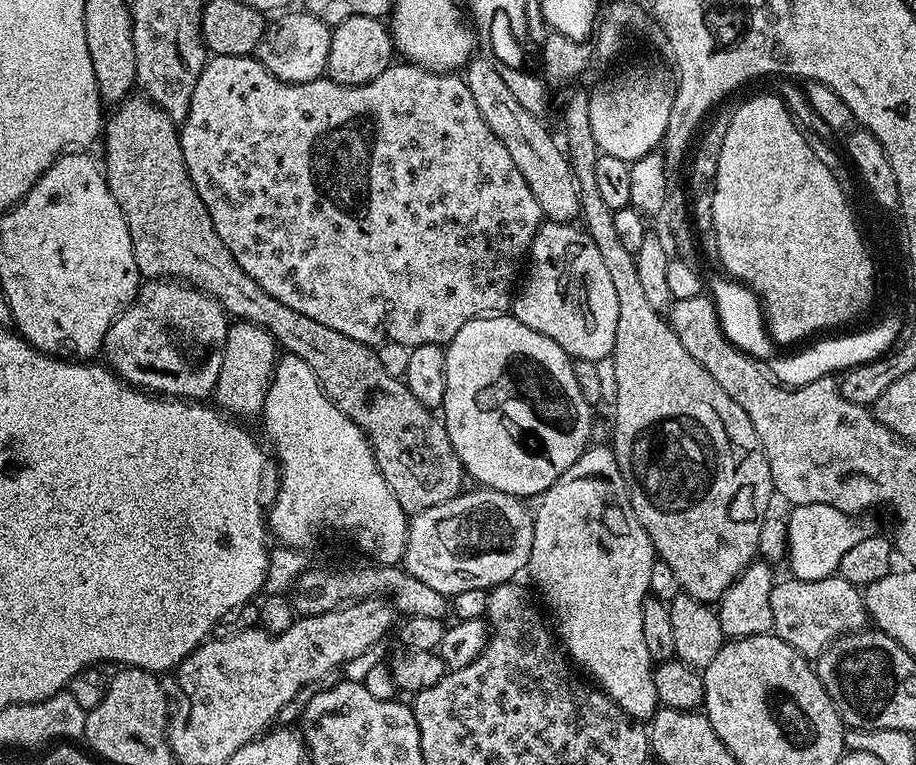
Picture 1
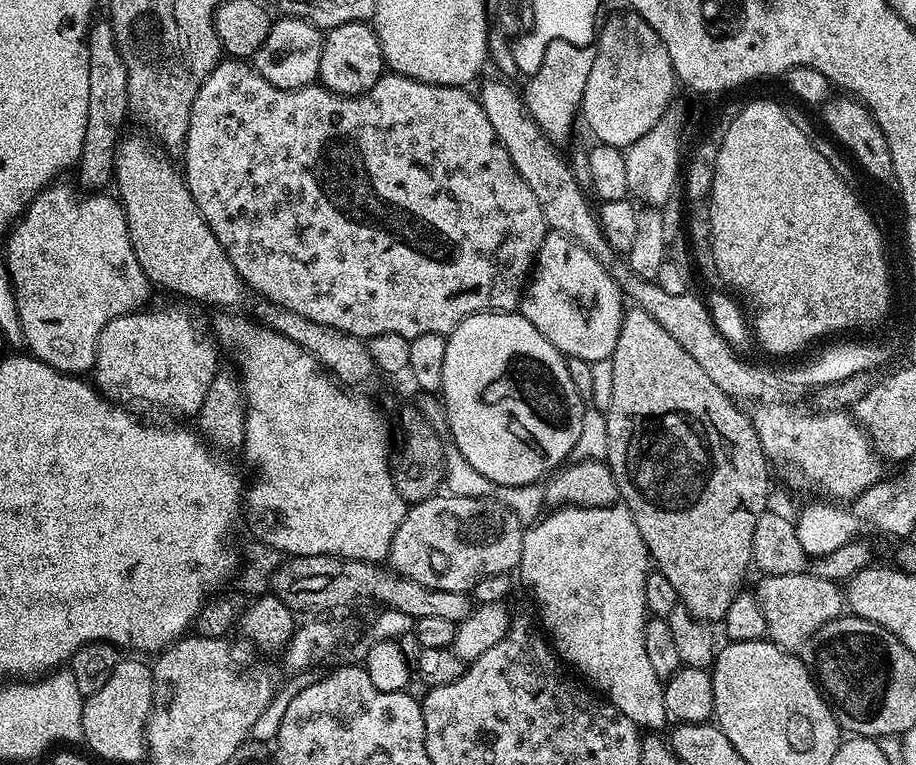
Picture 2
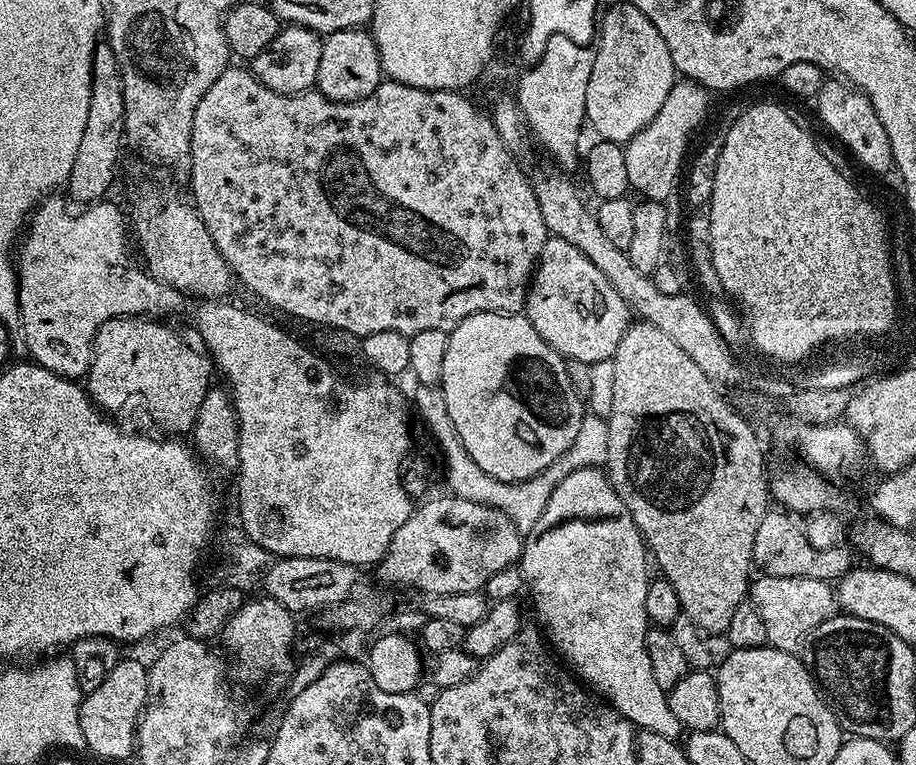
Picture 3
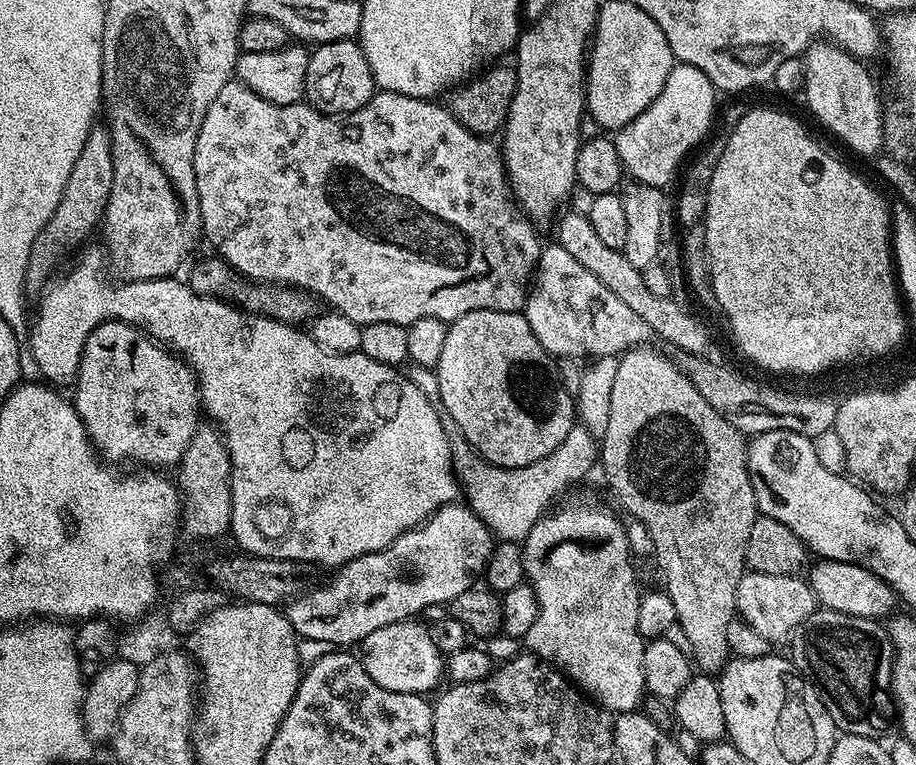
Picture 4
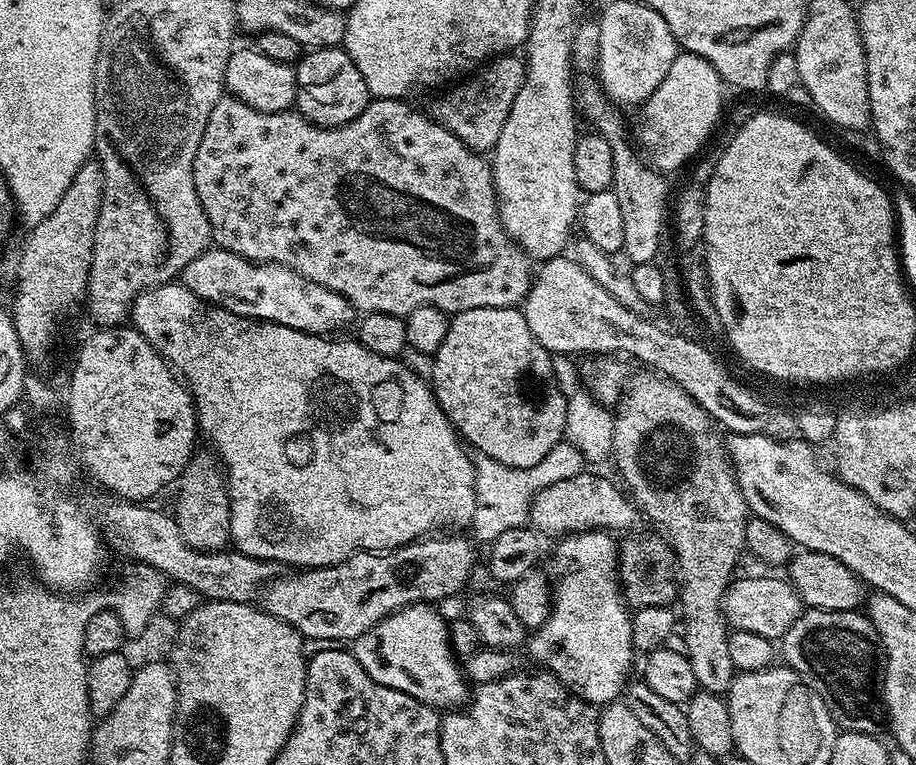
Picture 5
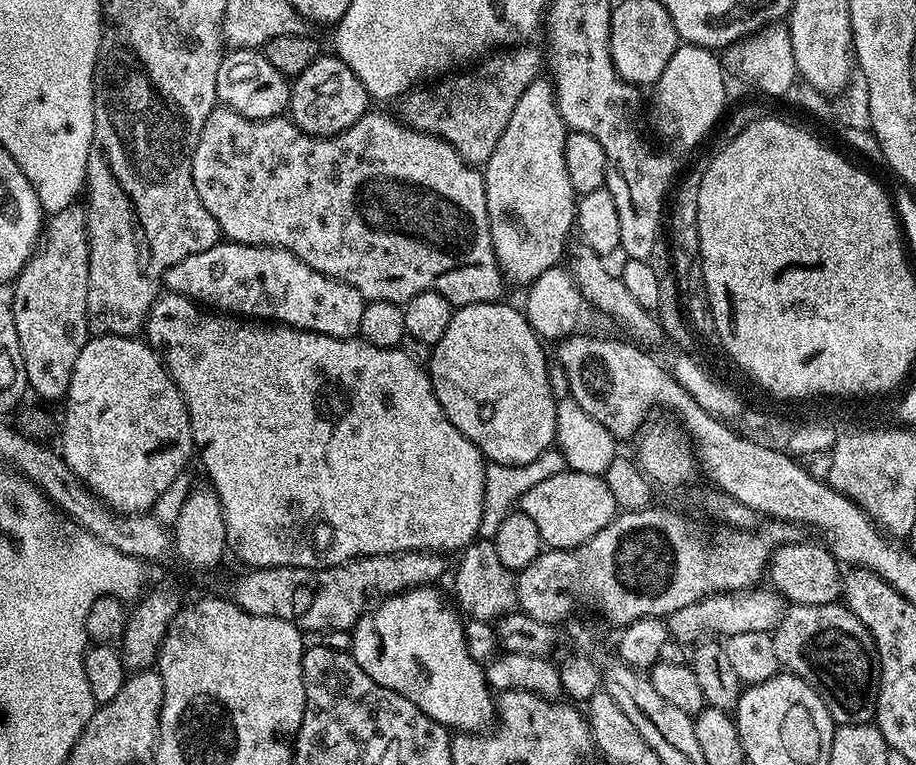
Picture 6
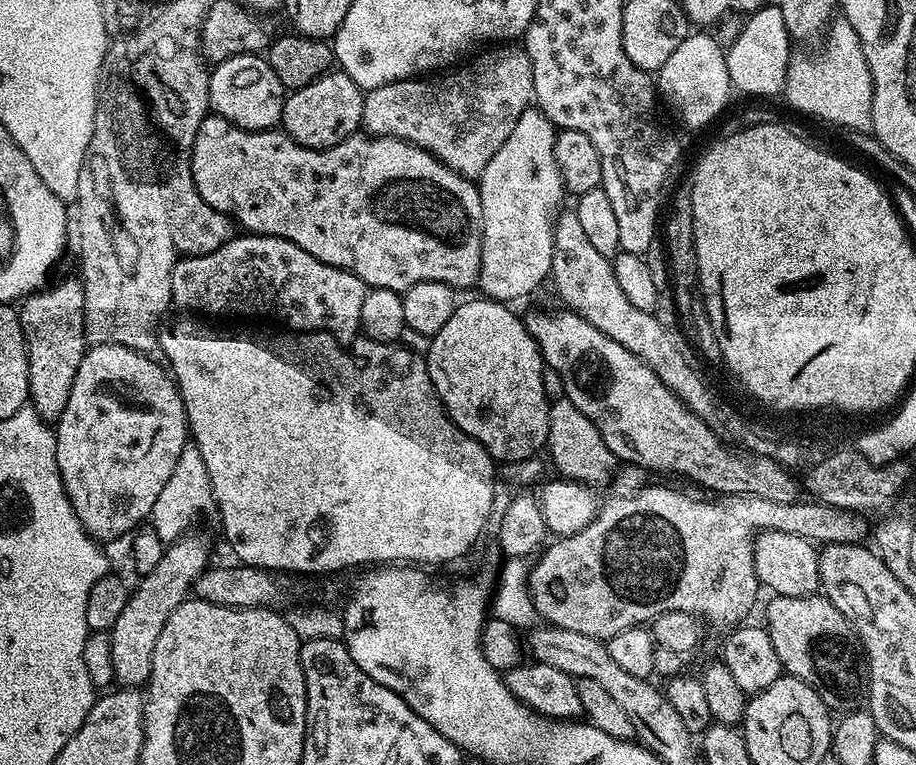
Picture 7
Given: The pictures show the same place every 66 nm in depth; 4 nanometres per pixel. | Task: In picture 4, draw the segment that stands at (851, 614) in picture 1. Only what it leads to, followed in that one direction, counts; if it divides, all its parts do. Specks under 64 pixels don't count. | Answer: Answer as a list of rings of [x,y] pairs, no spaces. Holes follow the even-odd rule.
[[[748,570],[738,582],[736,611],[739,619],[758,630],[762,638],[787,641],[818,611],[818,601],[807,579],[799,575],[775,576]]]

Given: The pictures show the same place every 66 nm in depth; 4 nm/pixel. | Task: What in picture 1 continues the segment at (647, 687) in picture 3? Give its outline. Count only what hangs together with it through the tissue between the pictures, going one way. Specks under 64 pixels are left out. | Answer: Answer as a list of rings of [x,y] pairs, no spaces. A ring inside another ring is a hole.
[[[607,443],[596,444],[584,449],[583,454],[578,458],[578,462],[574,462],[574,466],[570,466],[570,470],[566,470],[566,474],[562,474],[562,478],[558,478],[558,482],[554,482],[542,493],[538,503],[540,505],[534,508],[534,542],[530,546],[530,558],[528,559],[528,567],[526,576],[536,583],[535,591],[540,591],[539,599],[544,599],[543,607],[552,611],[552,616],[556,619],[556,628],[554,624],[554,632],[558,637],[559,643],[562,645],[563,651],[577,665],[581,664],[587,675],[614,701],[618,706],[622,706],[622,710],[627,716],[633,716],[635,720],[641,722],[651,721],[652,715],[656,712],[658,701],[656,698],[656,683],[654,682],[654,661],[650,658],[650,650],[646,650],[646,638],[642,638],[642,602],[644,597],[649,595],[648,587],[650,586],[650,566],[654,566],[657,555],[652,549],[650,538],[646,534],[646,530],[642,526],[642,522],[638,522],[638,518],[634,514],[634,510],[630,506],[630,498],[626,490],[626,482],[622,478],[622,470],[618,470],[618,462],[615,454],[612,453],[611,447]]]

